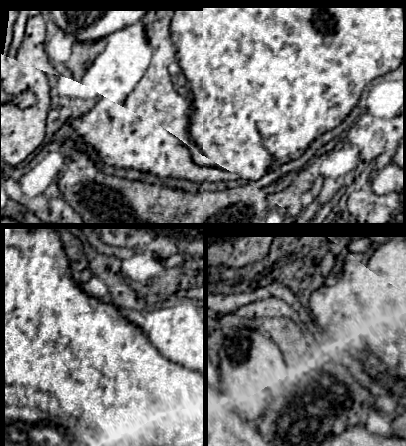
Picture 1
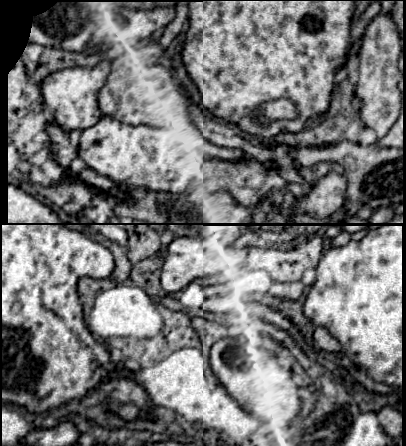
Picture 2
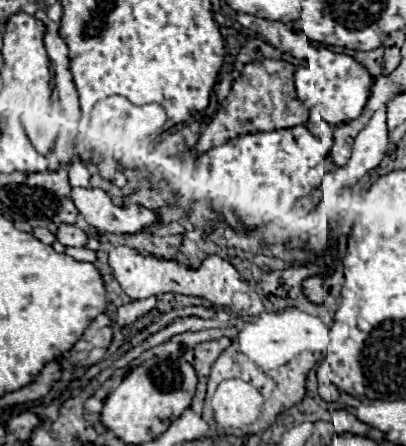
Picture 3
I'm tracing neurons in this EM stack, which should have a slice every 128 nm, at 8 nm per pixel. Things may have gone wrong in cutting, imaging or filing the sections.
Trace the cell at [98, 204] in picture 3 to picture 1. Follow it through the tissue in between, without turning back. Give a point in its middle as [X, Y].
[393, 180]

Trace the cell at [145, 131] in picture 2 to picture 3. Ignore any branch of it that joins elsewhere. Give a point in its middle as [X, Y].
[248, 180]

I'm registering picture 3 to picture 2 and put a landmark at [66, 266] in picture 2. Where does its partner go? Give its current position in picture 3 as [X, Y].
[345, 265]

